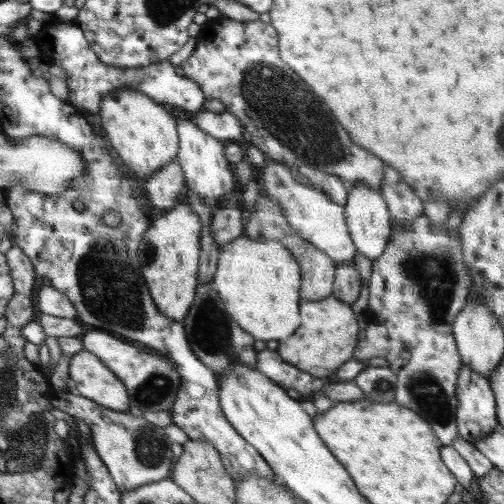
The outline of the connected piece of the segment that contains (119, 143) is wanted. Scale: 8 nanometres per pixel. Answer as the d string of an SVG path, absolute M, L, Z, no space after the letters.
M117 88L116 91L108 94L101 103L101 110L99 111L101 116L101 126L103 130L106 132L106 136L108 136L108 140L110 141L110 145L112 145L112 149L116 151L118 156L120 156L121 162L123 162L126 166L125 169L129 173L132 178L136 178L138 181L144 182L146 179L150 178L153 173L156 171L162 170L162 168L166 167L167 164L174 162L174 158L176 158L176 152L178 151L178 135L176 134L176 120L170 116L170 112L168 110L164 110L162 106L158 106L158 103L155 100L152 100L152 97L136 90L135 88Z

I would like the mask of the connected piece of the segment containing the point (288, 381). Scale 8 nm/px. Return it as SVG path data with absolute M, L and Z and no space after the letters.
M266 348L258 351L256 367L264 373L264 376L284 388L289 388L303 399L311 392L317 392L326 387L324 380L312 376L305 370L298 370L293 364L286 364L276 350Z

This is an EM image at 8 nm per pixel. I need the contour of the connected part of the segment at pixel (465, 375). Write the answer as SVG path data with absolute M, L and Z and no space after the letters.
M462 366L457 383L459 435L472 444L499 427L498 405L491 381L469 366Z

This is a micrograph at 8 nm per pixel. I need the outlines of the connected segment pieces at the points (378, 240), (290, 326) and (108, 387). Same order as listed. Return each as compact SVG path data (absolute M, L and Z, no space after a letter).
M366 185L350 187L344 208L360 254L371 261L379 258L392 235L392 217L383 194Z
M242 235L222 246L219 252L217 269L212 283L219 297L222 299L226 310L232 314L232 318L258 340L282 340L294 334L294 330L300 326L302 316L298 314L298 308L301 309L301 291L300 282L303 282L303 276L300 276L300 268L296 262L296 257L292 252L277 240L252 240L246 235Z
M86 349L71 357L67 386L76 388L80 396L118 412L126 411L130 406L130 393L123 381Z

